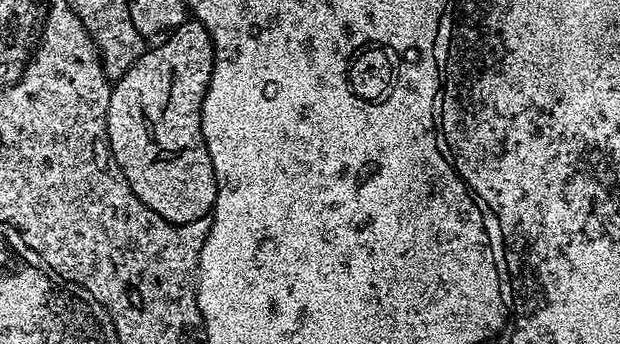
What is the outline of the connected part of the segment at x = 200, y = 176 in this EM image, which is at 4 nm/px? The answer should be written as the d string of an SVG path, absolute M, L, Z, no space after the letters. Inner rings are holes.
M195 18L185 19L164 38L160 48L149 47L138 62L134 62L134 66L112 84L108 146L134 195L172 224L185 224L208 216L216 204L216 175L202 134L202 106L212 77L214 50L210 34Z

